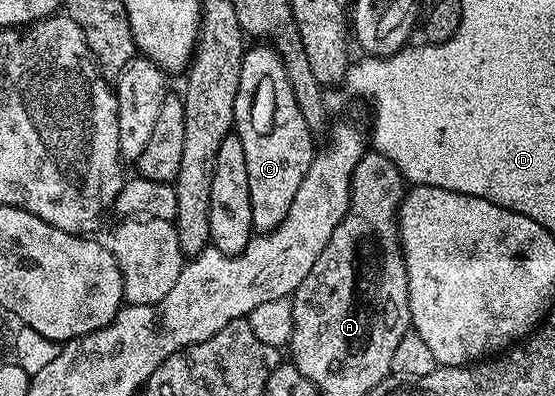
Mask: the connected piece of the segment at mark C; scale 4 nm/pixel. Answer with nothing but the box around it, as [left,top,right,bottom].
[233,44,315,234]

